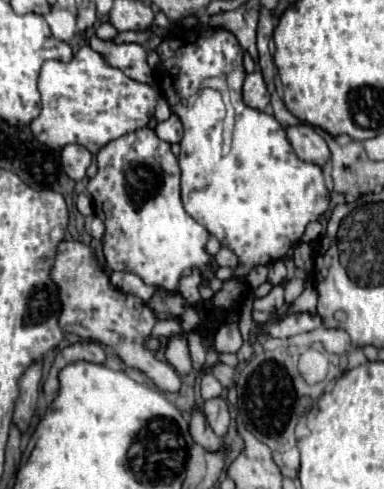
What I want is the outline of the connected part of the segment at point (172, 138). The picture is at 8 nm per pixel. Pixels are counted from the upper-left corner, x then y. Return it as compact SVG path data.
M172 114L166 122L160 122L160 124L156 126L156 134L158 134L162 140L170 142L170 144L180 142L180 140L182 140L182 122L178 120L176 114Z

